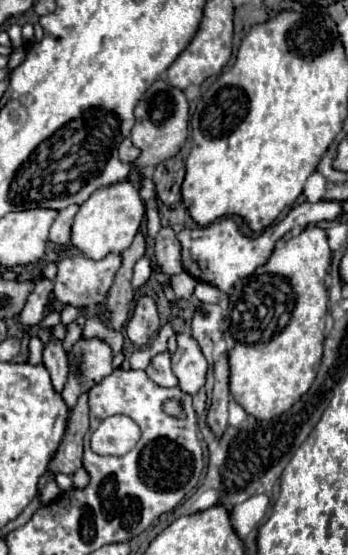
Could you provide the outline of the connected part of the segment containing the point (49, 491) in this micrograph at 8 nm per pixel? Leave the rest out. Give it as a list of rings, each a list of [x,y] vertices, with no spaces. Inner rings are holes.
[[[45,475],[39,481],[39,491],[41,491],[43,503],[49,503],[49,501],[53,501],[53,499],[57,499],[61,495],[61,491],[59,491],[59,487],[57,487],[57,483],[55,483],[55,479],[51,475]]]

